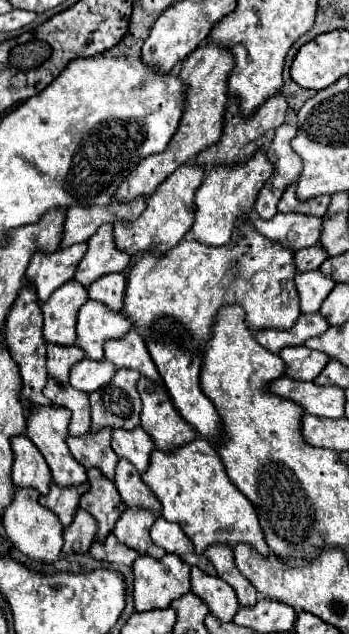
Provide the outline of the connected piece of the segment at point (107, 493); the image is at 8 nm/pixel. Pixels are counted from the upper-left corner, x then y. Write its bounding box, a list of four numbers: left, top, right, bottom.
[79,468,125,540]

